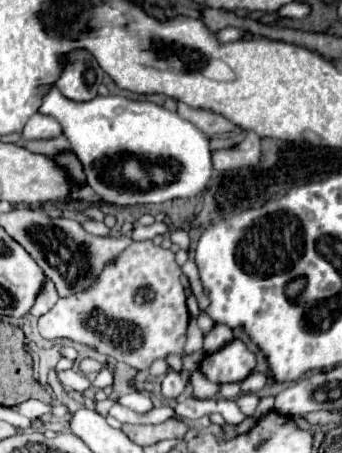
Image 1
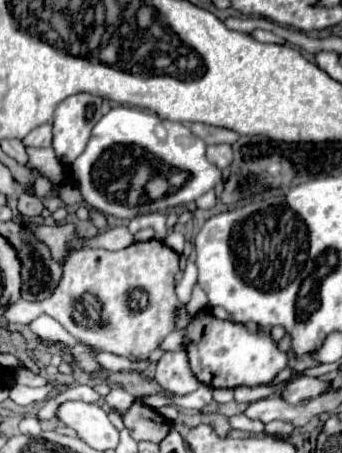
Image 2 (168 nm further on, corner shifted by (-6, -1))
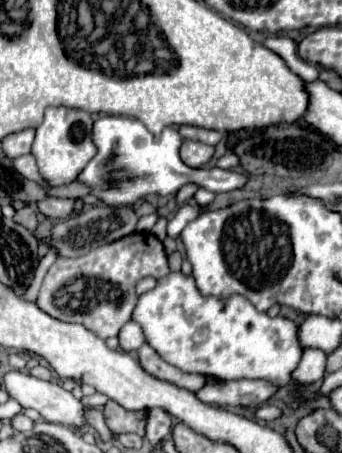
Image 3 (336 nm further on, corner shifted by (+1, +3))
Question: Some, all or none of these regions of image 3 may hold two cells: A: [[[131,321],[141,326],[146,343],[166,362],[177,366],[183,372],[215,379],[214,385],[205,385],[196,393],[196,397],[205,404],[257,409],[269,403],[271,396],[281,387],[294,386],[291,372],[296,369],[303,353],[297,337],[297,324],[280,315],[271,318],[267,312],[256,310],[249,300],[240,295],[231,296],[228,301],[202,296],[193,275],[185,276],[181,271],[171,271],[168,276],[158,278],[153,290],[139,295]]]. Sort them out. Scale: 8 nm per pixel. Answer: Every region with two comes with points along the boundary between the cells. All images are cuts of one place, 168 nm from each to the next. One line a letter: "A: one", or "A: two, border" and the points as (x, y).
A: two, border (215, 379), (258, 378), (269, 380), (280, 387)

